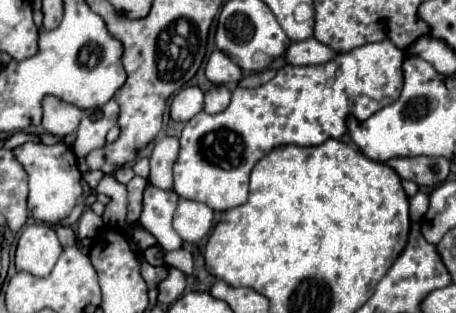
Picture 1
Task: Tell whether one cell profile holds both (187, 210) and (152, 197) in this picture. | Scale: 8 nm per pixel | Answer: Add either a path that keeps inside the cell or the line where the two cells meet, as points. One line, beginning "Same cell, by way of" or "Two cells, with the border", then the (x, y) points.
Two cells, with the border (180, 198), (177, 209), (174, 213), (172, 225), (175, 229), (175, 232), (177, 232), (177, 234), (183, 239), (183, 242), (186, 245)

